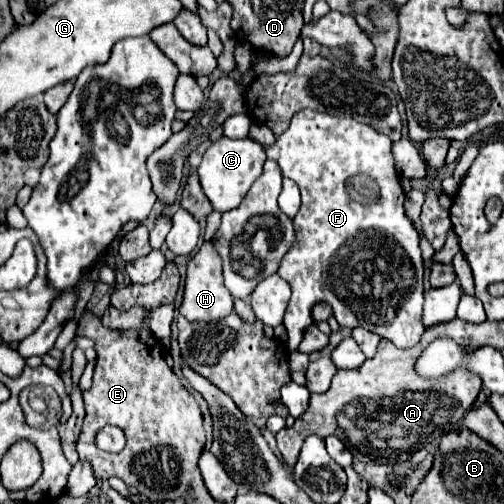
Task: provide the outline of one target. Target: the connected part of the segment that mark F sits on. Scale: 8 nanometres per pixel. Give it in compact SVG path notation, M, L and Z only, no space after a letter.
M303 109L299 111L293 119L291 119L287 131L281 135L281 137L275 137L275 143L273 145L265 145L263 147L267 157L277 161L279 167L281 167L281 173L283 177L289 177L293 179L299 189L301 189L301 209L299 213L295 215L293 223L295 223L295 231L297 231L297 239L293 243L293 247L289 249L289 253L283 257L281 261L281 267L279 267L279 275L291 285L291 299L289 299L289 305L287 305L287 311L285 311L285 319L283 319L283 325L289 333L289 339L287 339L287 347L289 351L295 351L303 339L303 333L305 329L311 325L311 309L315 303L327 303L331 305L333 309L333 315L337 319L337 323L341 327L349 327L349 329L355 329L355 327L363 327L383 339L389 339L395 347L399 349L407 349L407 347L413 347L421 341L421 335L425 331L425 325L421 321L421 313L423 313L424 302L424 260L421 259L421 249L419 249L419 233L415 227L411 227L411 221L407 219L405 215L405 193L401 189L401 183L399 183L399 175L395 171L395 165L393 165L393 157L391 157L391 139L379 131L375 131L371 125L365 125L365 123L359 123L355 121L353 117L335 117L335 115L329 115L329 113L319 113L319 111L311 111L311 109Z

